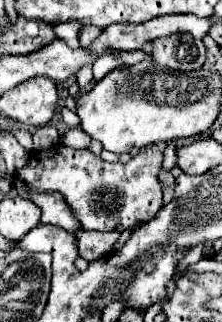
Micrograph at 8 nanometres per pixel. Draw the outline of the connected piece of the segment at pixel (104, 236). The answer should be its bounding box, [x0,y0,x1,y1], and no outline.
[76,231,120,261]

